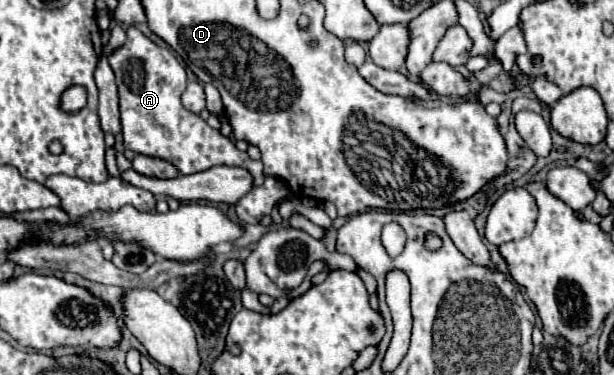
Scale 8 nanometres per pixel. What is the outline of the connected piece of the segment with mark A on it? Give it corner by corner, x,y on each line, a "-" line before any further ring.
130,26
126,30
124,46
112,50
108,62
116,74
126,148
146,156
168,158
180,168
180,174
194,174
220,164
238,166
250,172
252,186
262,186
262,162
250,160
246,152
238,152
230,138
210,128
198,114
190,114
182,108
180,94
186,88
186,70
168,48
154,44
138,28

